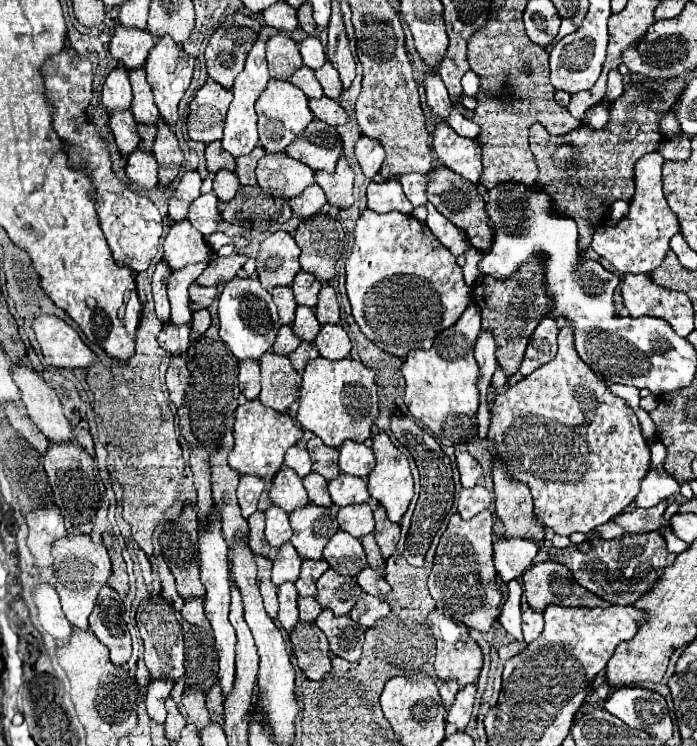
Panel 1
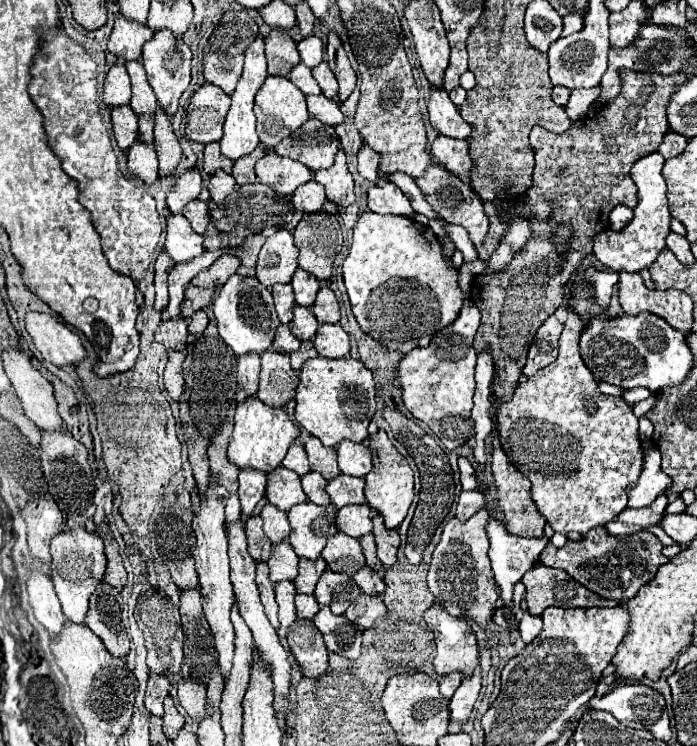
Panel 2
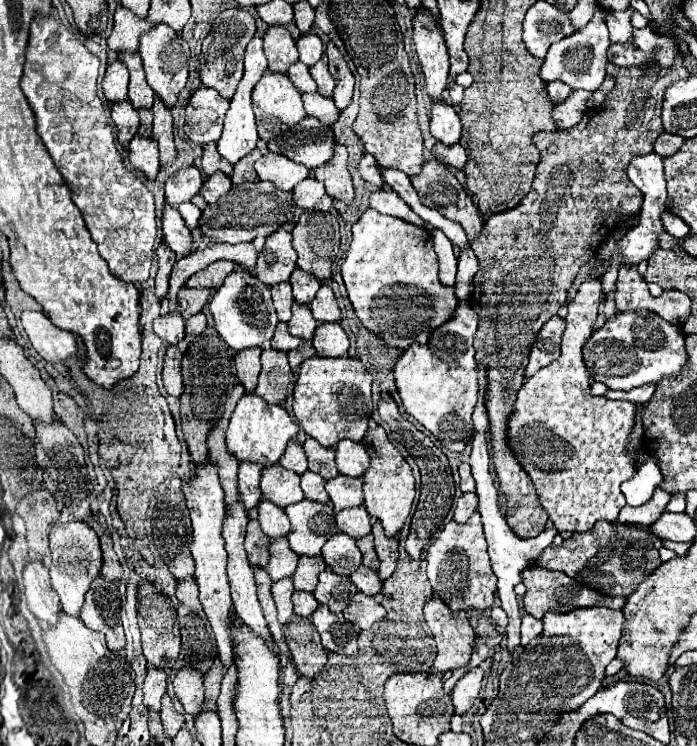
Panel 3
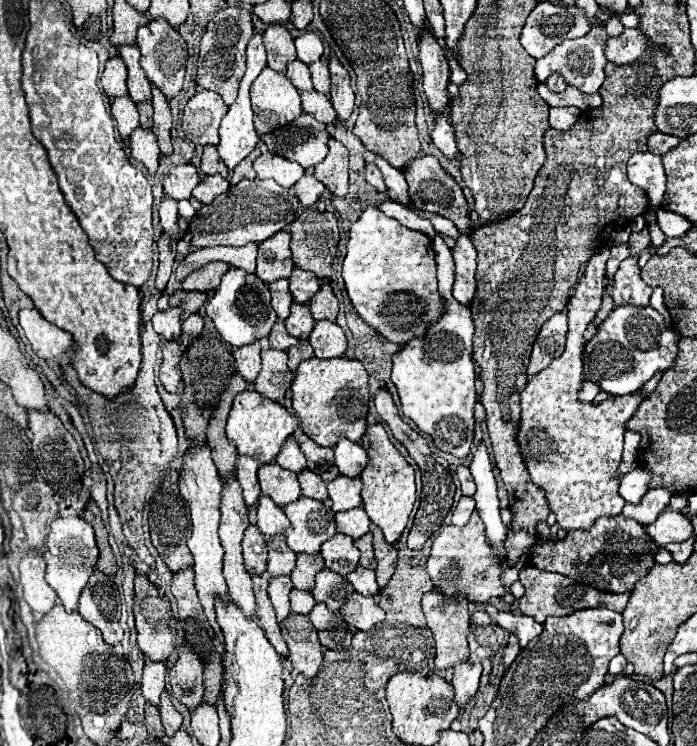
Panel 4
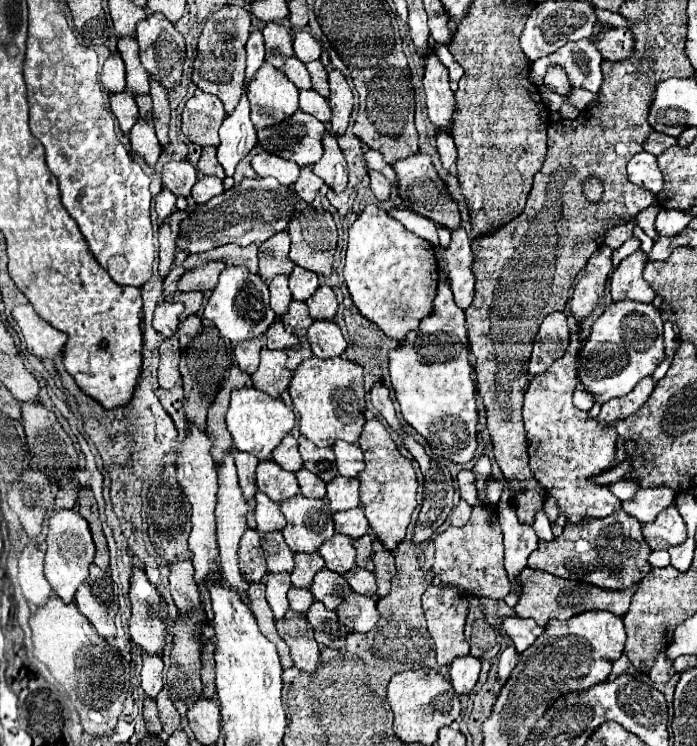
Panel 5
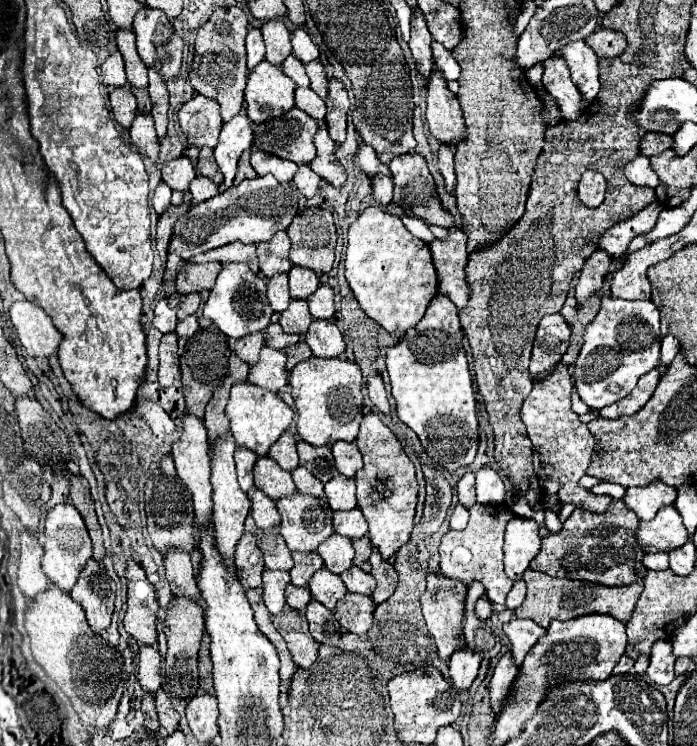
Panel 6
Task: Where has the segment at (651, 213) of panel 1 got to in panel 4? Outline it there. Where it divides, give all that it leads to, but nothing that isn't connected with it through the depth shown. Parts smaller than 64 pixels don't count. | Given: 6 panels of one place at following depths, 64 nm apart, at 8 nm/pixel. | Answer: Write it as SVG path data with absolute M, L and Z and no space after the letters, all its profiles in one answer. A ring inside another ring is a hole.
M652 152L634 154L628 160L628 178L634 186L646 192L648 202L650 202L648 210L656 212L662 206L664 194L666 194L666 176L664 176L660 156ZM648 224L644 226L642 232L632 232L630 234L630 240L628 240L628 248L630 248L630 256L640 256L648 246L652 244L652 238L650 238L650 232L648 232Z

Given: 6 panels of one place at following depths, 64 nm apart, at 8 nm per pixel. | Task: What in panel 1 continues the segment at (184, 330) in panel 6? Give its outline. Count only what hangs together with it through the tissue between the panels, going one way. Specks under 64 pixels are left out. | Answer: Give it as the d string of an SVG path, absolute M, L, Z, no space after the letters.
M198 310L198 312L194 312L194 314L192 314L192 332L194 332L194 336L204 334L204 332L208 330L210 322L212 322L212 318L210 318L210 312L208 312L208 310Z

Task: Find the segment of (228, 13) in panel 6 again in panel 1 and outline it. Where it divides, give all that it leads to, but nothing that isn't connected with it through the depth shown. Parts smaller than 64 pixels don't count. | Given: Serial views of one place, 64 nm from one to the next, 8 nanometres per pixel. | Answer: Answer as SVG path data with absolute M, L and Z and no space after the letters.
M240 12L226 16L226 20L220 24L220 28L210 36L210 42L206 46L208 76L214 82L222 84L224 88L232 88L236 76L244 70L244 60L246 60L250 48L254 46L254 42L258 40L258 34L260 34L260 24L252 16L246 16L246 14L240 14Z

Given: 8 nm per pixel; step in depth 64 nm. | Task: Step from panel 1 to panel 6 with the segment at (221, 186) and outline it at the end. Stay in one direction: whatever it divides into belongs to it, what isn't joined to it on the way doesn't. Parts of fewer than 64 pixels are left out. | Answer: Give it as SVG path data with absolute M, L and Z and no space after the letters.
M196 176L190 184L190 192L192 192L192 204L200 204L204 200L214 198L220 190L212 180L208 180L204 176Z

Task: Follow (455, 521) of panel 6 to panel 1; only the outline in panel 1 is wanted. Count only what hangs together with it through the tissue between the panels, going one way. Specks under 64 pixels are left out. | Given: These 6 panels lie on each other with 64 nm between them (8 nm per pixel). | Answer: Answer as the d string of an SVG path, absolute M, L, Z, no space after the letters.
M474 486L474 488L462 488L460 498L458 498L458 512L464 520L476 516L478 512L486 510L490 506L490 494L484 486Z

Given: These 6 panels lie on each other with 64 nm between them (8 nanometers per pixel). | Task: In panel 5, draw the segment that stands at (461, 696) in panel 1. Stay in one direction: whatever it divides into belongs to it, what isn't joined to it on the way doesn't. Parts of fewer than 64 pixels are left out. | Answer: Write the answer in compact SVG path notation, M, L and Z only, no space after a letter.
M474 656L456 658L450 666L450 682L458 694L470 694L478 682L480 660Z

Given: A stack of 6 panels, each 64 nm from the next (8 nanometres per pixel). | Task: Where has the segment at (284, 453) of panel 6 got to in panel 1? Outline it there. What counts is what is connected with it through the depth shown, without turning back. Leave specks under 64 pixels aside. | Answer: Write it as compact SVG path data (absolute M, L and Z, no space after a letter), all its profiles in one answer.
M292 446L288 452L286 452L286 460L284 464L288 468L292 468L300 478L308 476L312 472L312 462L310 462L310 456L304 448L298 448L298 446Z

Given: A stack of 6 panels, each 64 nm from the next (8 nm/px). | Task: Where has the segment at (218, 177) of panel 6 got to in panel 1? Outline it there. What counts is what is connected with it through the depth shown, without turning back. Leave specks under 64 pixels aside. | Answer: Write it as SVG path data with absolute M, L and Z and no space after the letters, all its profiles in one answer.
M210 142L206 146L206 168L208 168L208 172L216 174L222 168L234 170L236 162L234 162L234 156L230 152L226 152L220 142Z

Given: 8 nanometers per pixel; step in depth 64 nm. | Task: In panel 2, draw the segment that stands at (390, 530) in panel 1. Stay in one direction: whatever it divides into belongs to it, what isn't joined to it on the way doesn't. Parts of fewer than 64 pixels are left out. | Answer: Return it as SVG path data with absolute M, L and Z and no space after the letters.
M376 512L374 516L374 530L372 530L374 538L376 538L376 546L378 546L378 558L382 560L384 568L392 566L396 562L396 550L400 544L400 536L398 530L388 532L384 528L384 520L380 520L380 514Z

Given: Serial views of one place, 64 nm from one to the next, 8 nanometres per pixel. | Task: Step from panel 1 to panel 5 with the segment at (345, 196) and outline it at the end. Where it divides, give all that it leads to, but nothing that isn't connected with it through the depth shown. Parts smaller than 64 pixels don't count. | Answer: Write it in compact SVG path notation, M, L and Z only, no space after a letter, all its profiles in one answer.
M328 132L324 134L322 144L324 144L324 156L320 158L320 162L312 166L312 170L316 176L324 180L326 186L330 186L336 194L340 194L348 184L348 166L344 152L340 150L336 138Z

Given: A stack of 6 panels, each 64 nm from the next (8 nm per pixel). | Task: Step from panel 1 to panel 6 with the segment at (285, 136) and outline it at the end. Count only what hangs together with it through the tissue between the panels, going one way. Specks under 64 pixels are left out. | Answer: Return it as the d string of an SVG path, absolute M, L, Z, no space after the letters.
M262 60L250 74L244 90L244 100L248 108L248 118L254 124L262 124L264 120L274 120L284 112L296 106L294 98L296 84L288 80L280 66L272 66Z

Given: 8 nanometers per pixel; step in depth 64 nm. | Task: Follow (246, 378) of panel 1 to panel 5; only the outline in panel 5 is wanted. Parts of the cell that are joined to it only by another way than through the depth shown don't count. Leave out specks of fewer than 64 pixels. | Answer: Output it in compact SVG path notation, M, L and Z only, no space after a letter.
M260 338L246 340L234 348L234 356L236 356L236 362L242 372L248 372L250 376L252 376L252 372L256 372L258 362L260 362L260 348L262 348Z

